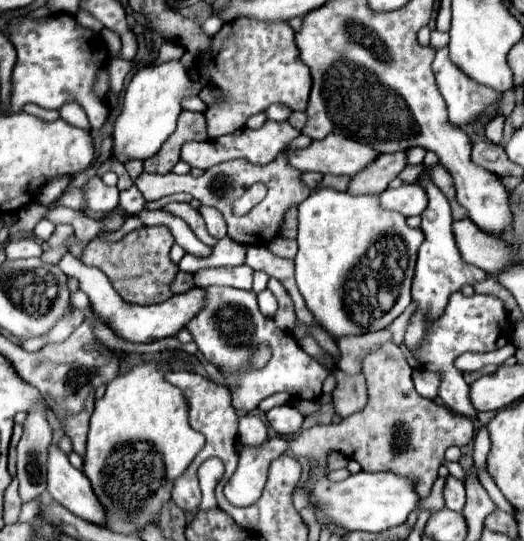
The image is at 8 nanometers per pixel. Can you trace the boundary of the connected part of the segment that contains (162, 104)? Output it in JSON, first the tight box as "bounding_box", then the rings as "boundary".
{"bounding_box":[112,60,196,164],"boundary":[[[178,60],[140,68],[132,76],[128,88],[124,90],[122,110],[114,122],[114,132],[112,132],[114,158],[122,164],[130,160],[152,158],[160,150],[162,142],[166,142],[166,138],[176,130],[178,114],[182,112],[180,98],[192,94],[196,94],[196,88],[190,82],[186,68]]]}

